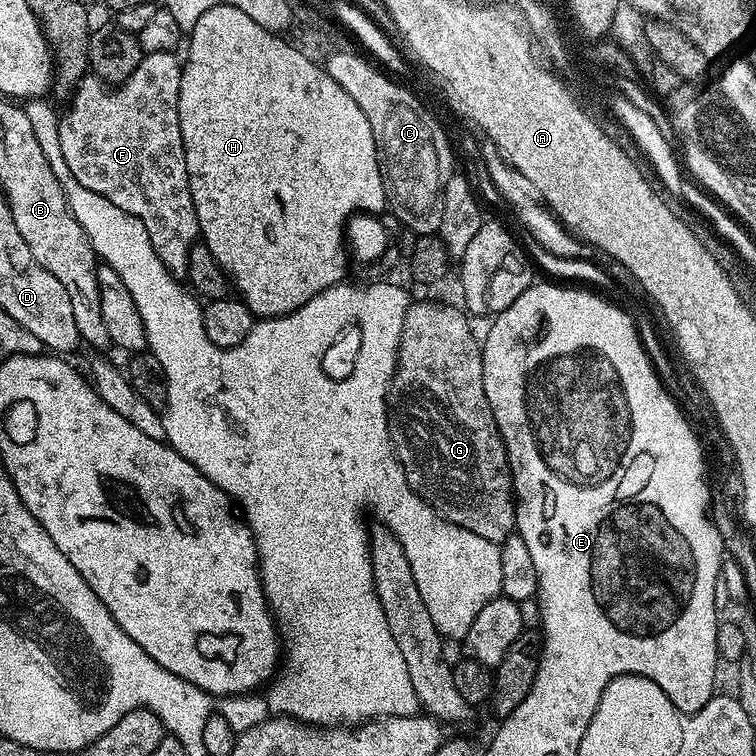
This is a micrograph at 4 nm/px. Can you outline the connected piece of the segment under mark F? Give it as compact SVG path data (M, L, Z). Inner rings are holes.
M175 51L144 52L134 72L115 86L93 74L86 74L72 89L67 101L68 109L59 113L58 146L62 150L62 158L66 158L66 166L70 166L70 174L74 174L74 178L78 178L86 190L102 194L102 198L114 202L118 210L126 210L126 214L138 218L138 222L146 226L154 254L158 254L158 258L173 276L180 278L187 273L188 255L198 243L200 227L190 194L186 154L178 118L182 64L178 56L176 60L176 55Z

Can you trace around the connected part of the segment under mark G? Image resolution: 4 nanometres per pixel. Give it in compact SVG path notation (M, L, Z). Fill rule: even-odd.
M420 300L417 304L416 301L409 303L406 310L406 322L403 323L400 334L396 372L388 387L388 430L392 438L392 446L396 450L396 457L400 460L400 465L404 467L408 484L417 495L454 526L461 527L462 530L470 530L470 534L478 534L478 538L486 538L490 542L502 545L508 536L516 532L516 498L512 491L512 467L508 464L508 451L502 434L498 430L498 422L494 422L494 410L490 410L490 402L486 398L481 341L472 333L472 328L468 325L469 317L459 307L457 308L452 304L439 304L436 300Z

